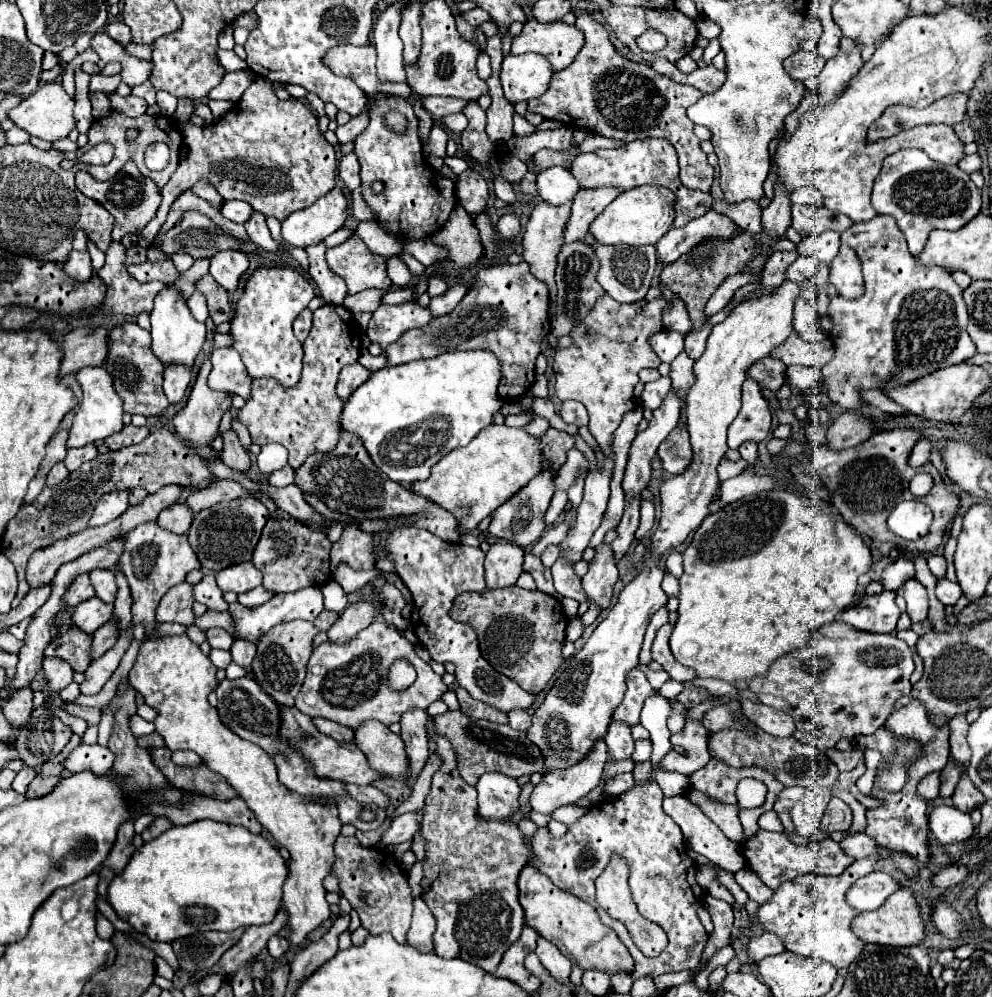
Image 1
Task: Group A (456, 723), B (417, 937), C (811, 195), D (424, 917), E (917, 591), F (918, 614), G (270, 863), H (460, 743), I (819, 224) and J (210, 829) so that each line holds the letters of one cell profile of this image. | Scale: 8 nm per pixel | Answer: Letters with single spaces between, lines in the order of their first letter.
A H
B D
C
E F
G J
I

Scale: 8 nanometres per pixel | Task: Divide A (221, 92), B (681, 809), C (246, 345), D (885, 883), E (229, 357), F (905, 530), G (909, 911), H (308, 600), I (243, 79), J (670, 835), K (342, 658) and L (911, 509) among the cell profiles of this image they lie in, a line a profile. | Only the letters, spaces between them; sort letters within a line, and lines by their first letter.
A I
B
C
D
E
F L
G
H
J
K

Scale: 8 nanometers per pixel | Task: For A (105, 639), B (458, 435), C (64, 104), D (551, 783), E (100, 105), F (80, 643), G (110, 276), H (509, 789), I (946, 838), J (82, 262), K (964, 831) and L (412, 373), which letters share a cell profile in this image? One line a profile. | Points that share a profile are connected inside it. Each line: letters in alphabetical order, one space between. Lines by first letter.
A
B L
C
D
E
F
G
H
I K
J

